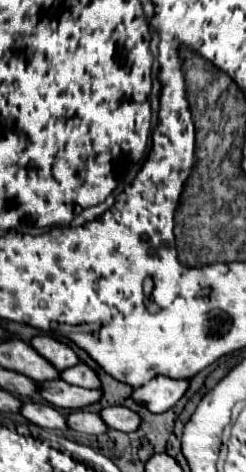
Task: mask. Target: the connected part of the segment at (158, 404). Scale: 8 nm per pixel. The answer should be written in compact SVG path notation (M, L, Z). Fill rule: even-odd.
M159 375L151 379L147 385L133 391L133 399L137 403L143 403L151 413L165 413L171 409L189 389L187 379L171 379L165 375Z

